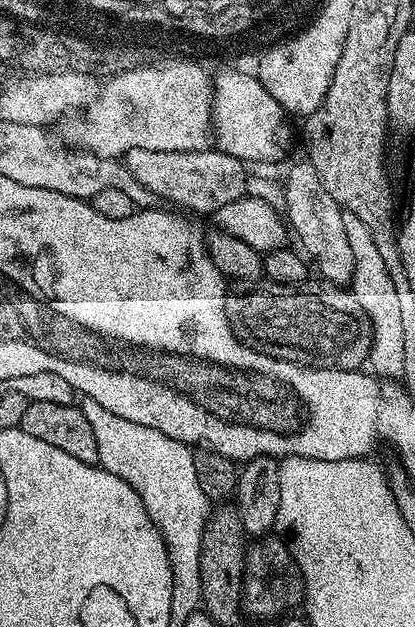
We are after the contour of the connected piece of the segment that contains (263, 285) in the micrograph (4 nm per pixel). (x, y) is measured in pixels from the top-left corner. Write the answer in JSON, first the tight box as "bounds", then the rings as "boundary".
{"bounds":[225,280,374,370],"boundary":[[[266,280],[236,285],[227,291],[225,316],[237,340],[253,348],[253,352],[291,362],[294,366],[314,366],[316,370],[360,369],[368,361],[374,340],[370,318],[358,304],[352,291],[322,280],[308,280],[297,286],[282,286]]]}

